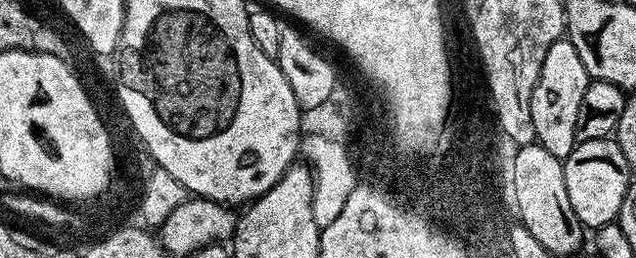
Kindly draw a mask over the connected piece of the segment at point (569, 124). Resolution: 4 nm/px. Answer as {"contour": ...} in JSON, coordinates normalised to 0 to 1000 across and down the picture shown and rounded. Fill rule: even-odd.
{"contour":[[[887,143],[863,174],[863,205],[857,205],[857,252],[851,252],[851,298],[844,298],[844,329],[838,345],[835,434],[841,535],[851,566],[863,578],[863,593],[869,593],[869,609],[892,616],[904,574],[907,438],[914,422],[914,376],[920,376],[925,318],[920,252],[907,190],[901,190],[896,151]]]}

